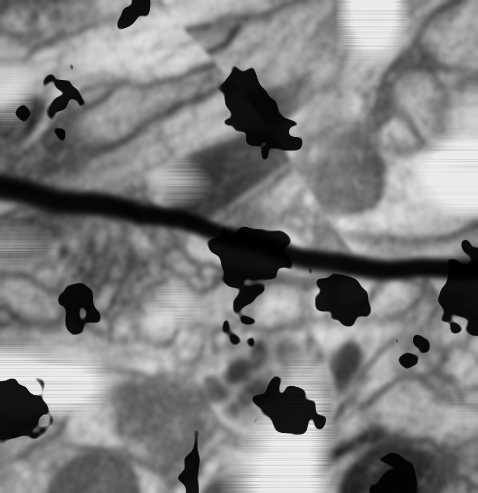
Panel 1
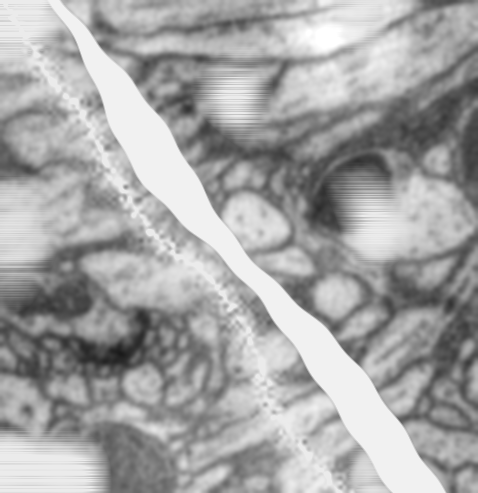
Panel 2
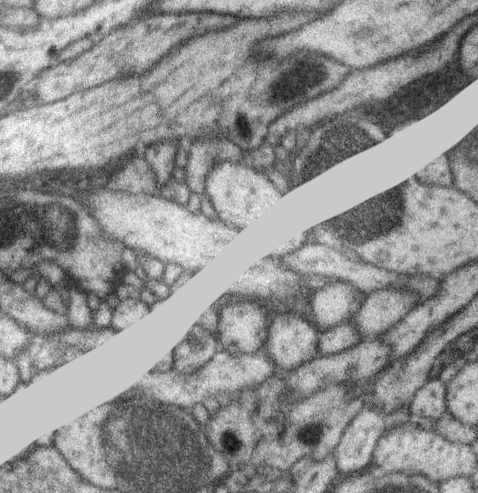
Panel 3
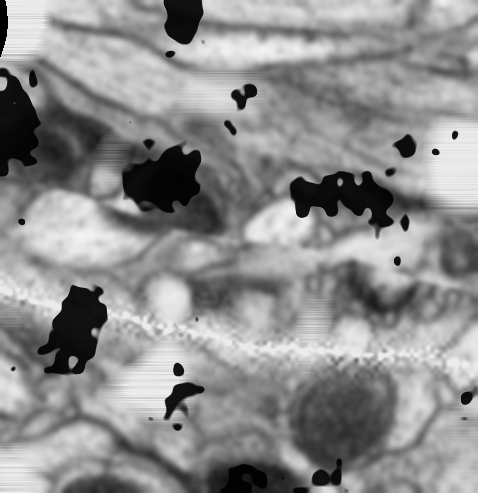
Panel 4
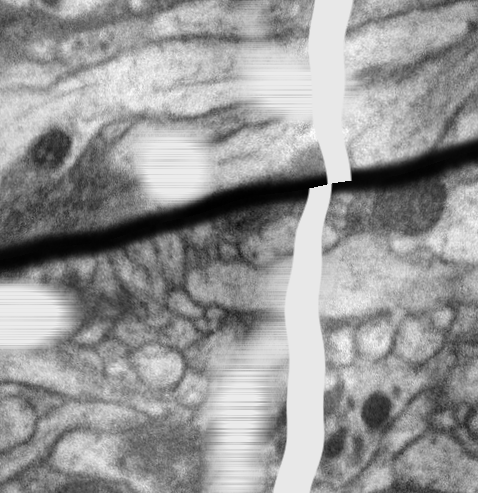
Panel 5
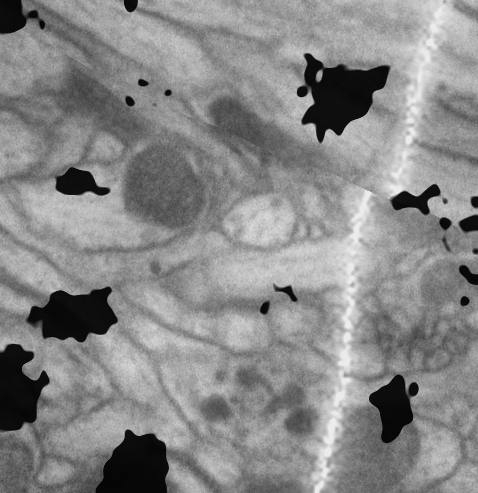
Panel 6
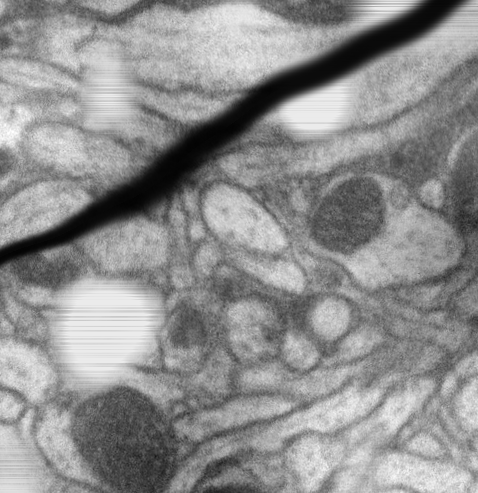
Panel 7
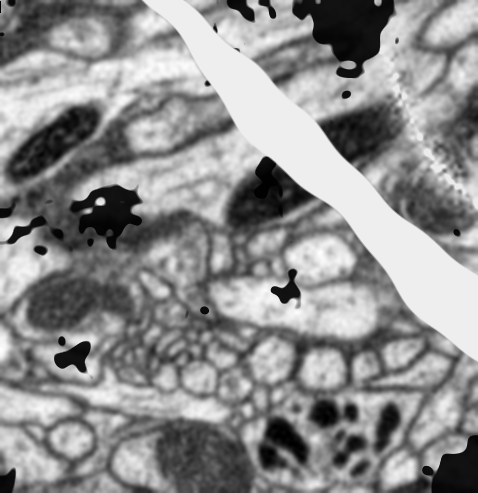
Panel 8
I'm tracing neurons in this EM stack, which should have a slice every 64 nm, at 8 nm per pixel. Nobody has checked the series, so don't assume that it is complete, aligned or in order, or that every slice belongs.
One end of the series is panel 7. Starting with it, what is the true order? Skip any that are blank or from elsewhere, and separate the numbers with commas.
7, 2, 4, 3, 6, 8, 1, 5

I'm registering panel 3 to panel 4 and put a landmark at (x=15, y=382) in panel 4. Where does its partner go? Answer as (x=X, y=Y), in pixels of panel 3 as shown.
(x=473, y=384)

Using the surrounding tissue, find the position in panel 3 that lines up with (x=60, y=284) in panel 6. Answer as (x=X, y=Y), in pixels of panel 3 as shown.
(x=468, y=311)

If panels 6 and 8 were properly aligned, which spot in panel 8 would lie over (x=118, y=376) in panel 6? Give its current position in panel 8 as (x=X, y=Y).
(x=459, y=413)

